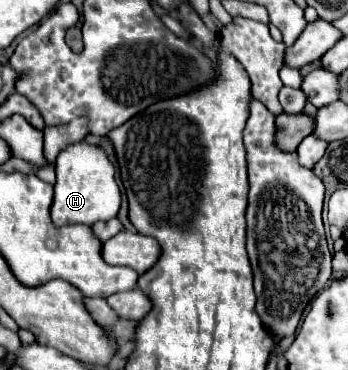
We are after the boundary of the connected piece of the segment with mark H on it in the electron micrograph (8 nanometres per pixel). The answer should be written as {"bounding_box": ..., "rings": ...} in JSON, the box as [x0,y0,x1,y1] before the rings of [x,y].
{"bounding_box":[52,141,122,225],"rings":[[[80,141],[68,145],[58,155],[54,203],[52,203],[54,225],[68,225],[68,223],[94,225],[96,221],[108,221],[118,215],[120,203],[122,203],[122,193],[116,183],[114,165],[100,145],[90,145]]]}

